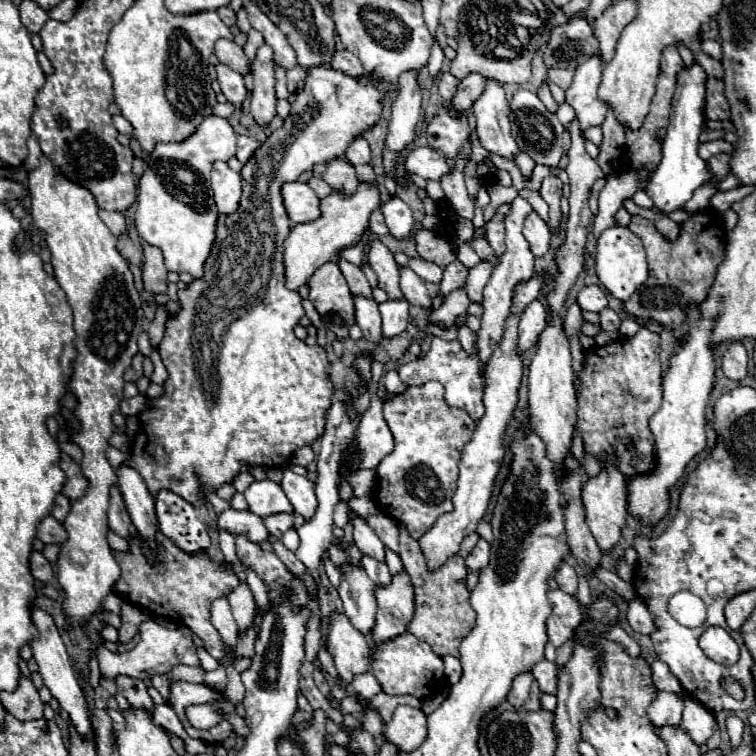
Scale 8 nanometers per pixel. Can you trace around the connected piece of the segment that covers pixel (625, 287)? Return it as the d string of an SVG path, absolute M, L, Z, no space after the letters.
M609 227L597 239L597 253L595 253L595 271L599 277L601 287L621 301L627 301L647 279L647 261L645 249L639 237L635 237L627 227Z

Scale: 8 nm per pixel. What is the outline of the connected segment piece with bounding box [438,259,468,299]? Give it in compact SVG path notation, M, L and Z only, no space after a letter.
M458 259L450 263L445 268L443 278L439 283L438 292L443 296L443 299L454 289L464 287L467 275L468 269Z

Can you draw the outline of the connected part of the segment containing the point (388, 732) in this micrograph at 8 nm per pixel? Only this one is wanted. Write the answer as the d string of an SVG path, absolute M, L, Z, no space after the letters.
M399 705L383 731L385 739L399 751L415 751L427 737L427 715L421 709Z

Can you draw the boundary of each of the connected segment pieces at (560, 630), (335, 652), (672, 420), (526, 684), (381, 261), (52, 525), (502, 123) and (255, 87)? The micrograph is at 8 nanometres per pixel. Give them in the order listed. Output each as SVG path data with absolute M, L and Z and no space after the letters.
M561 589L547 593L549 603L553 607L553 615L547 619L547 635L553 647L561 647L571 639L573 629L581 623L583 613L579 609L579 601L573 595L563 593Z
M331 611L325 647L345 683L349 683L355 673L365 673L371 669L369 639L359 633L351 621L347 621L345 613Z
M689 305L685 311L685 331L689 339L677 347L677 353L671 357L669 371L663 377L663 403L649 419L649 429L655 439L655 467L627 483L627 515L637 519L643 527L655 527L669 515L673 487L681 481L687 463L706 448L705 405L715 381L713 349L709 345L713 321L701 317L699 305Z
M529 671L527 673L519 673L519 677L515 677L515 681L511 683L511 693L507 693L507 701L515 709L519 709L527 701L531 683L533 683L533 675Z
M373 241L367 259L371 269L377 273L379 287L387 293L389 301L399 301L403 293L399 289L399 265L393 261L393 253L381 241Z
M47 515L39 527L37 527L37 539L43 543L57 543L61 545L67 539L67 533L59 521L55 521L51 515Z
M487 79L479 101L475 101L473 105L473 111L477 117L479 143L491 153L513 159L519 149L515 139L511 137L509 103L503 85L495 79Z
M269 45L257 49L257 57L251 65L251 115L257 125L267 125L275 119L275 77L273 77L273 51Z

